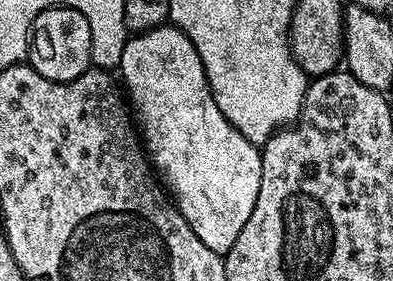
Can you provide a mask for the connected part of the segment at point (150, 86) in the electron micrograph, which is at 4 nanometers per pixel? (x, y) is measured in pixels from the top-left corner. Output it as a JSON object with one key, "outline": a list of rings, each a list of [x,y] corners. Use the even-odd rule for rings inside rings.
{"outline":[[[163,25],[151,31],[131,34],[124,45],[118,67],[122,71],[121,86],[128,96],[141,142],[153,170],[160,176],[184,221],[188,221],[192,233],[196,233],[196,237],[200,237],[208,249],[225,256],[226,251],[236,245],[236,237],[240,237],[240,229],[244,229],[248,217],[252,217],[256,193],[260,193],[261,150],[237,131],[224,113],[220,113],[200,55],[179,27]]]}

